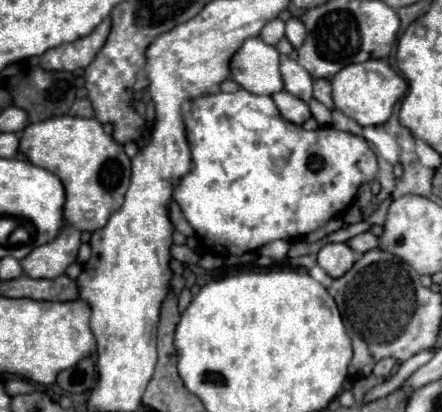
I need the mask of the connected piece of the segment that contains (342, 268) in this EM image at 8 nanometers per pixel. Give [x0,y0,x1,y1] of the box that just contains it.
[318,243,354,277]

